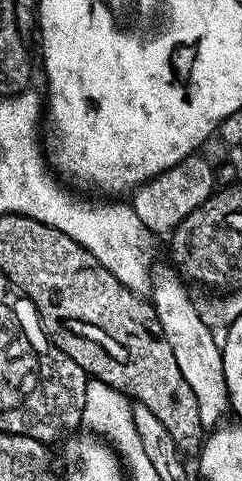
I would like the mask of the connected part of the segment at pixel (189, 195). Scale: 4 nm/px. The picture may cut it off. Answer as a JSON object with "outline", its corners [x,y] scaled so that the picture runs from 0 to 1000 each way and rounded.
{"outline":[[[806,316],[744,333],[744,341],[649,362],[550,397],[545,426],[562,449],[579,449],[579,466],[595,466],[595,474],[612,474],[624,489],[698,491],[760,457],[760,449],[793,449],[793,441],[810,441],[810,432],[826,432],[826,424],[843,424],[843,416],[860,416],[888,393],[888,347],[868,345],[831,318]]]}

